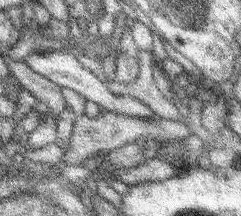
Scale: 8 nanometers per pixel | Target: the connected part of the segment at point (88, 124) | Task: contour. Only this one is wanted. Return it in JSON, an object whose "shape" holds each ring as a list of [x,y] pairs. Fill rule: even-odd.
{"shape":[[[102,111],[95,118],[87,117],[85,114],[77,116],[73,123],[70,146],[64,151],[61,158],[64,165],[81,165],[94,153],[111,152],[124,145],[134,143],[138,140],[155,142],[159,145],[167,145],[176,140],[183,140],[192,134],[190,127],[183,125],[156,125],[156,119],[140,119],[130,115],[120,115],[112,111]]]}

